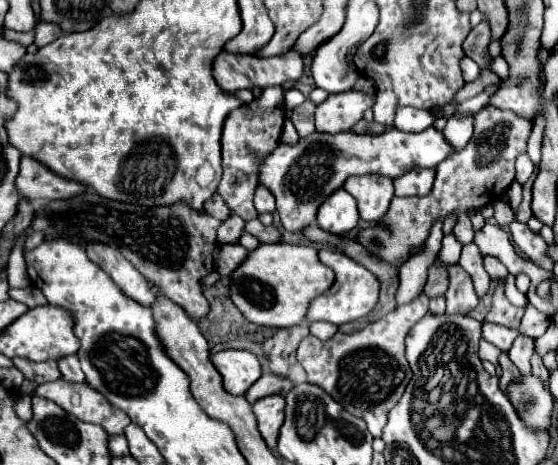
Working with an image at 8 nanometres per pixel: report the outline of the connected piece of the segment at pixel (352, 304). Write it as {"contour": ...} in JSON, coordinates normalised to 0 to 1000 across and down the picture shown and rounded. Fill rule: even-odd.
{"contour":[[[575,535],[572,557],[575,557],[579,570],[586,570],[590,578],[600,583],[600,604],[579,634],[572,634],[557,647],[547,686],[554,695],[586,690],[586,695],[597,695],[597,699],[615,699],[615,695],[625,695],[625,690],[636,690],[636,686],[647,686],[651,677],[658,677],[676,652],[676,630],[679,630],[676,596],[665,583],[658,583],[651,570],[625,557],[611,540]]]}

